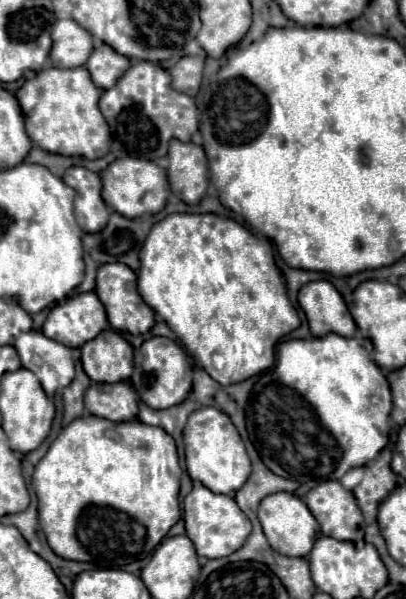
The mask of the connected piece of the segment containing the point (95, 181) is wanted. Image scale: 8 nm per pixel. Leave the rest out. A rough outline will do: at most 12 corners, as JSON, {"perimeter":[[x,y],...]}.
{"perimeter":[[71,166],[63,182],[75,188],[75,218],[101,232],[109,208],[99,174]]}

